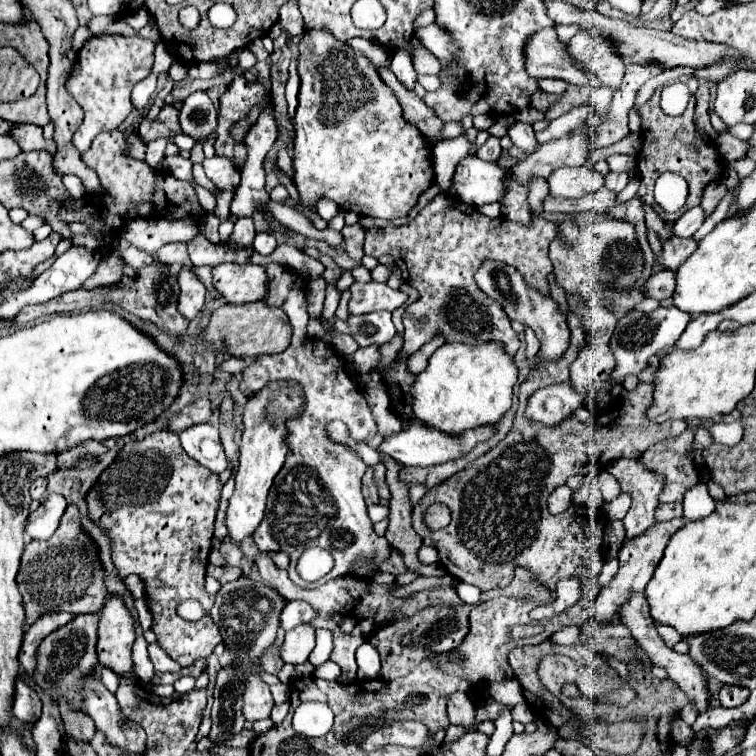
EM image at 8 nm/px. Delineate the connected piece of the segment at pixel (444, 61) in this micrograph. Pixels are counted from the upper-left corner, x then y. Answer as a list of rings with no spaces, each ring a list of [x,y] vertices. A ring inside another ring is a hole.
[[[430,24],[426,28],[420,28],[416,30],[416,36],[422,40],[422,44],[434,54],[438,56],[442,68],[446,68],[452,58],[454,58],[454,52],[456,52],[456,44],[452,42],[450,34],[446,34],[440,26],[436,24]]]

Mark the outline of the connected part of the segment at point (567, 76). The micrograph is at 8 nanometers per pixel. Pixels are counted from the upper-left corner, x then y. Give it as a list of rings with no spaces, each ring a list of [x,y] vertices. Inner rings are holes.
[[[540,30],[530,38],[530,46],[526,46],[526,70],[534,78],[560,78],[576,86],[588,86],[594,78],[570,58],[556,30]]]

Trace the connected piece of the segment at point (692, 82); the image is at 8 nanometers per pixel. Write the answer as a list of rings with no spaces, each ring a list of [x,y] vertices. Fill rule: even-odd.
[[[686,76],[684,84],[690,89],[690,102],[688,102],[688,108],[684,110],[684,114],[680,114],[680,116],[668,116],[668,114],[664,114],[662,108],[660,108],[660,104],[658,104],[660,102],[660,92],[656,92],[644,106],[638,108],[640,120],[642,120],[642,136],[644,136],[644,148],[638,154],[638,158],[636,158],[636,168],[640,172],[638,196],[648,206],[652,206],[666,222],[675,222],[686,210],[690,210],[692,206],[698,206],[700,198],[702,198],[702,192],[704,192],[704,186],[708,182],[712,182],[712,180],[718,180],[722,176],[722,172],[724,172],[724,164],[722,164],[722,158],[720,158],[716,146],[710,144],[710,142],[704,142],[700,138],[700,134],[696,132],[696,126],[692,122],[692,112],[694,112],[694,106],[696,106],[694,92],[699,87],[698,80],[694,76]],[[664,172],[680,174],[688,182],[688,188],[690,188],[688,200],[686,200],[686,204],[684,204],[684,208],[680,212],[670,214],[656,206],[654,184],[658,180],[658,176],[664,174]],[[692,192],[694,192],[694,202],[692,202]]]

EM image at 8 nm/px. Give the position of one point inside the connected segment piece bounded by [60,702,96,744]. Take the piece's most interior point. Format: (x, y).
(77, 724)

